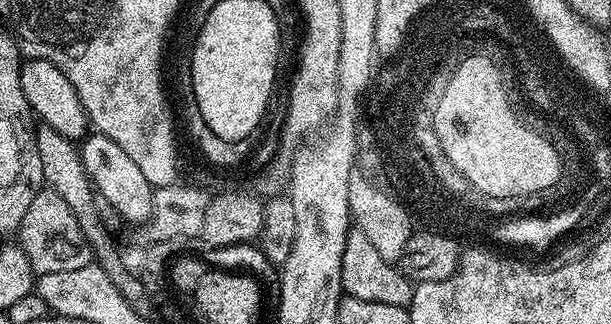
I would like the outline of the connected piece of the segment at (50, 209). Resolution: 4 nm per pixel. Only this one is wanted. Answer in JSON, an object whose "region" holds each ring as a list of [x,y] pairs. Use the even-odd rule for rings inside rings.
{"region":[[[47,187],[41,188],[30,203],[30,211],[26,211],[26,219],[22,219],[18,230],[18,244],[26,259],[30,259],[32,272],[36,275],[54,271],[78,271],[78,267],[86,267],[94,261],[92,248],[88,245],[74,211],[66,207],[66,199],[62,199],[62,195]]]}

